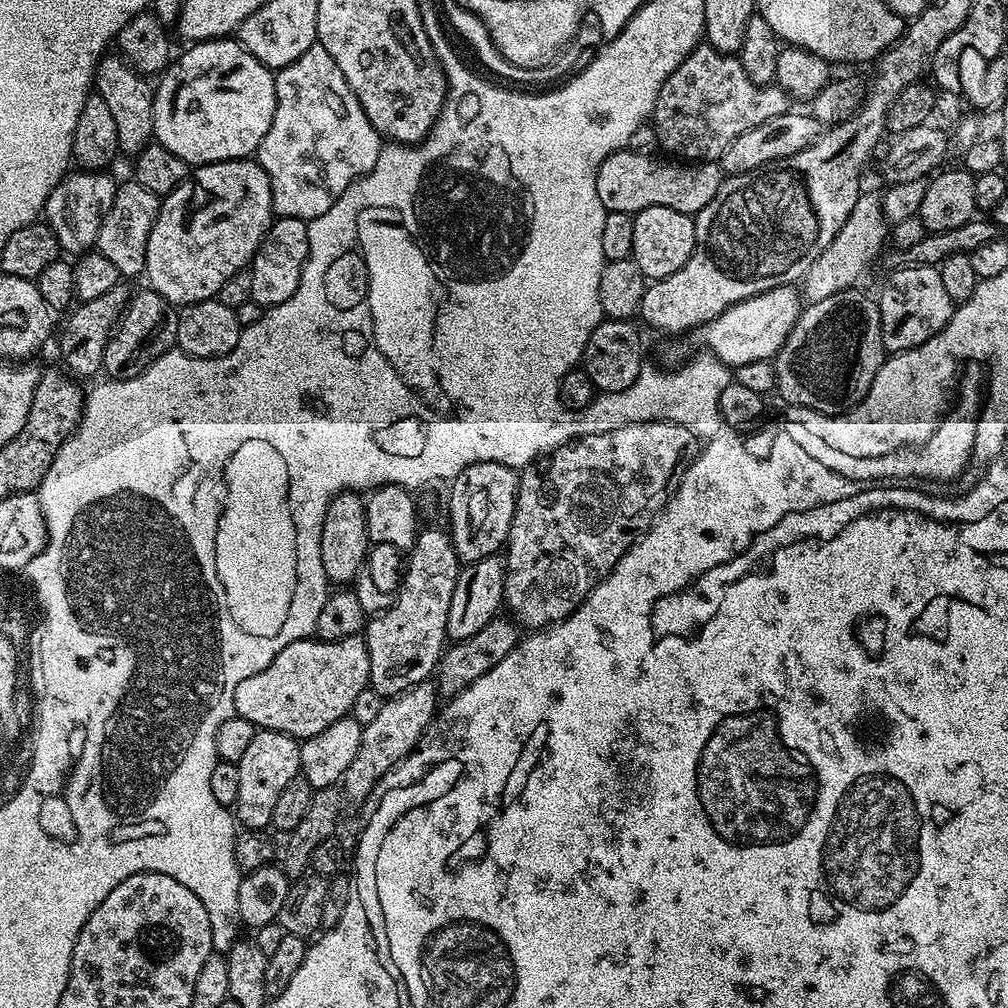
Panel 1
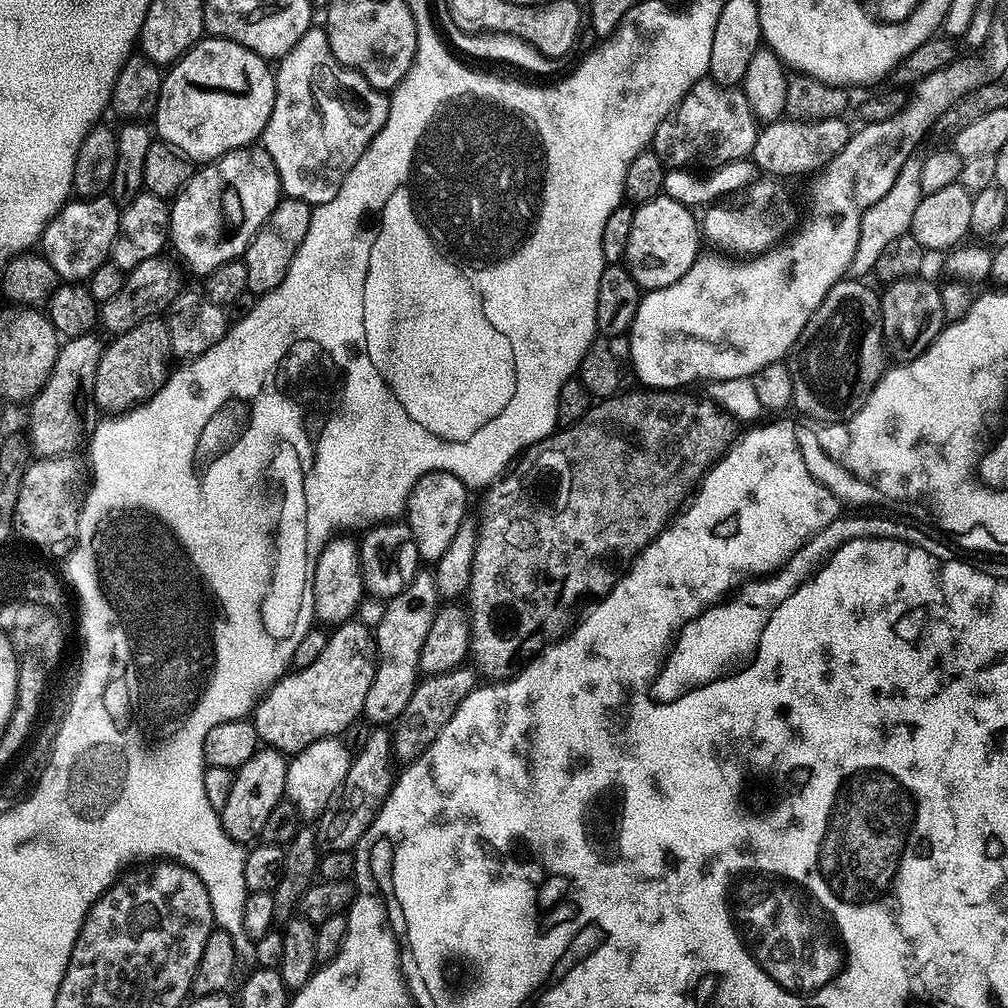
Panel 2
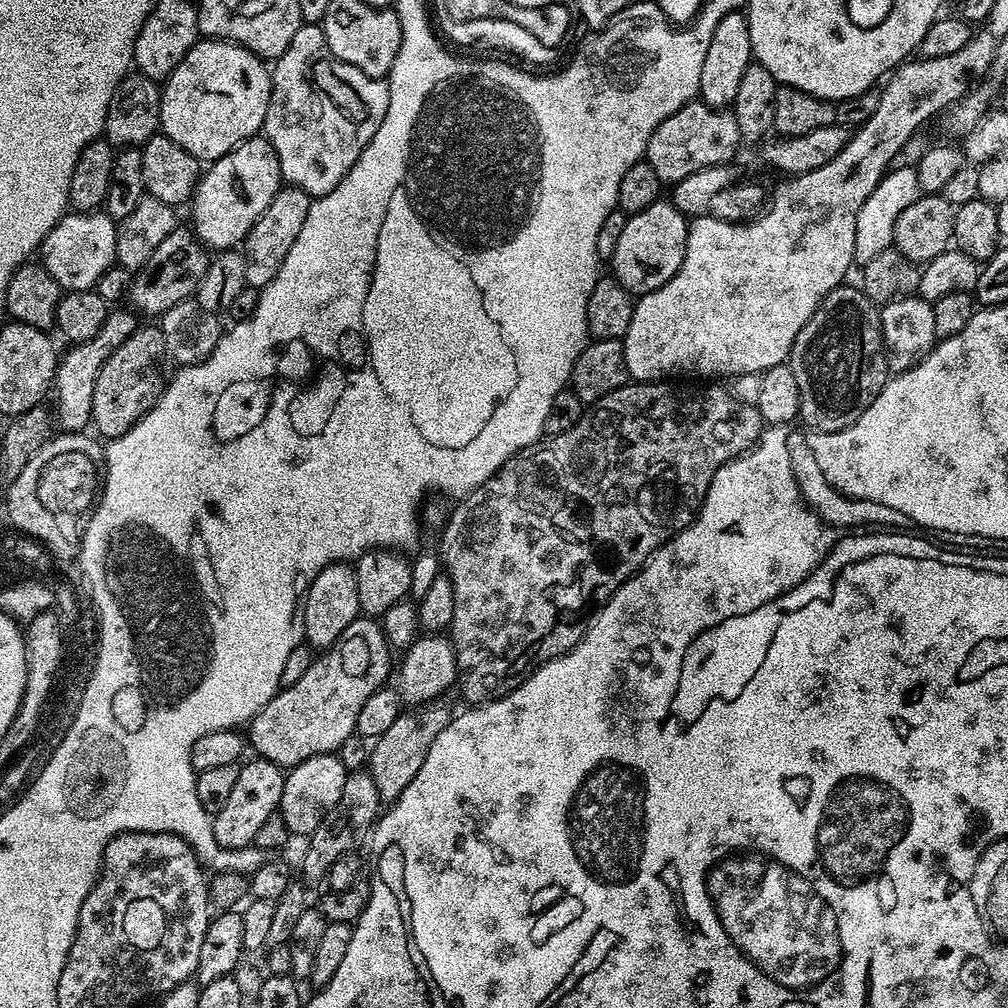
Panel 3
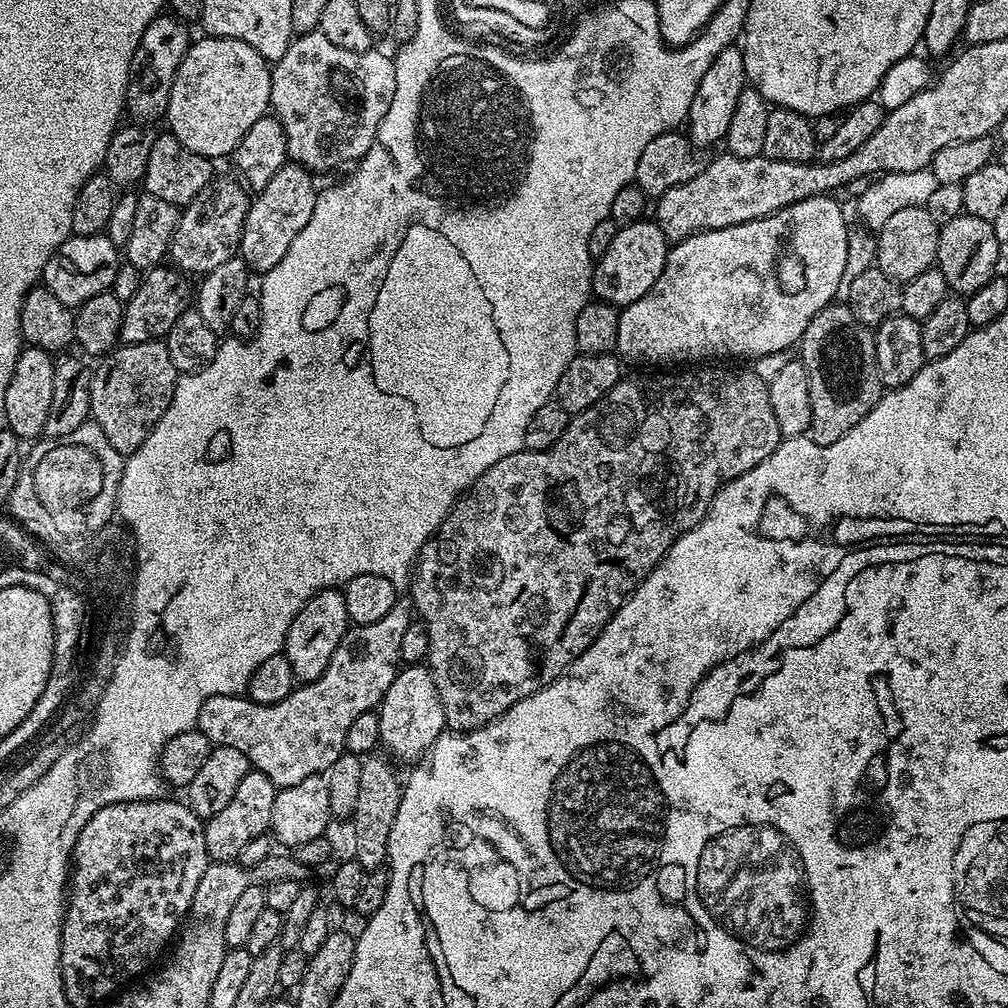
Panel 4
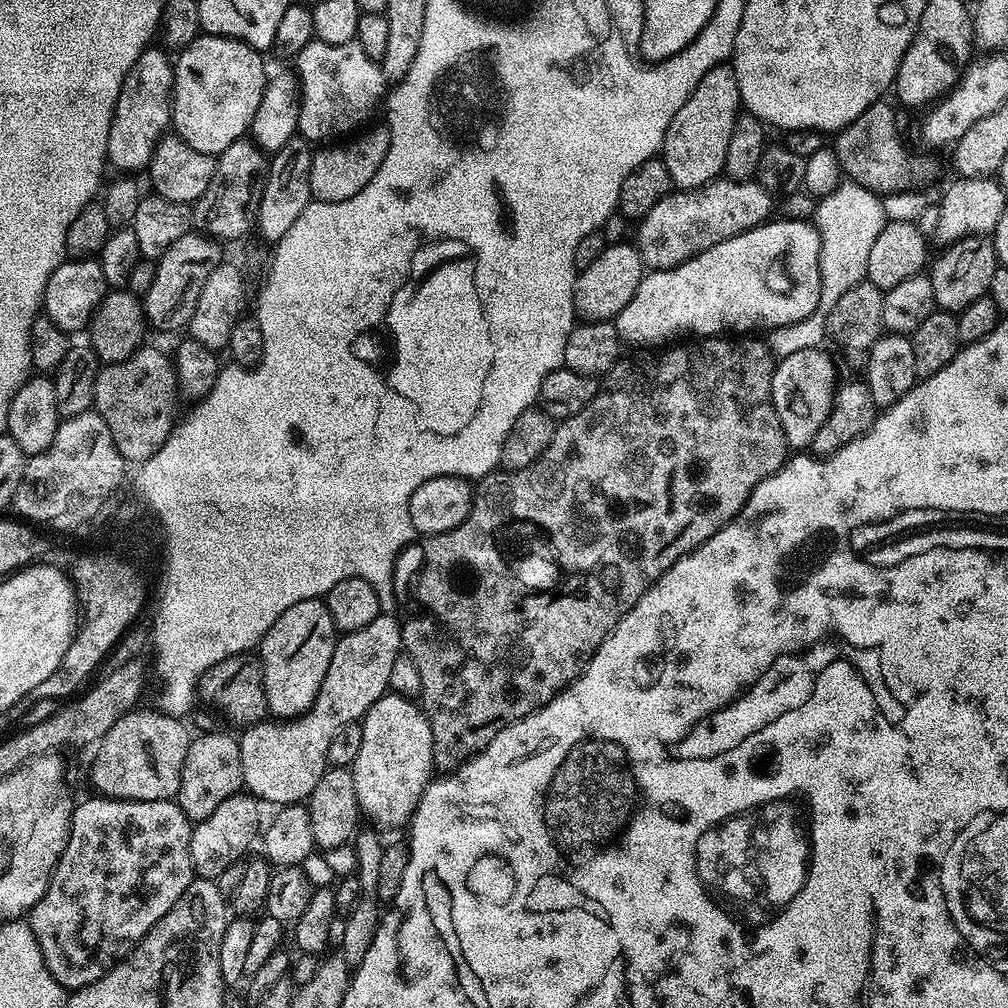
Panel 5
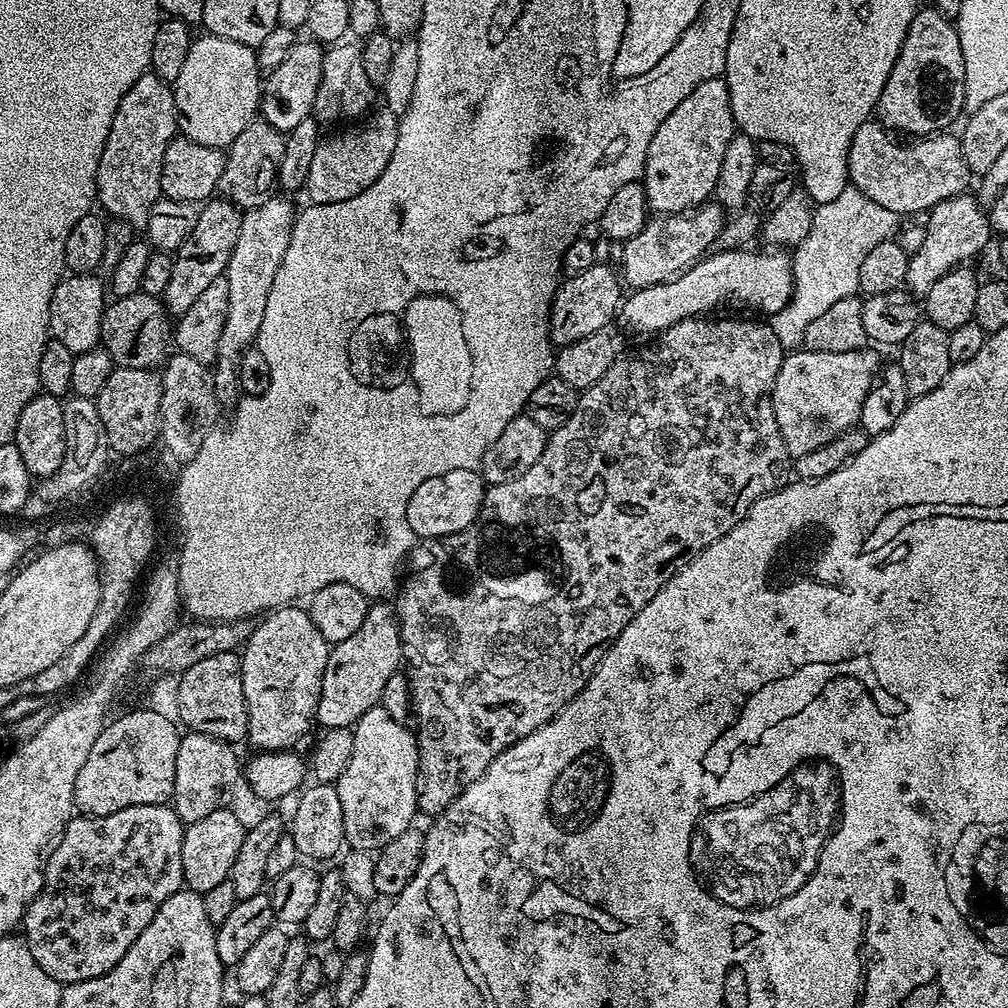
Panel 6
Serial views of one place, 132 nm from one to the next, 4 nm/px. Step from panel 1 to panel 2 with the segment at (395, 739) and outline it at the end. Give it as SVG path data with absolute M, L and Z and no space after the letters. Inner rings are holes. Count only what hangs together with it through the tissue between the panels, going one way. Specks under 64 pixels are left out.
M377 727L370 734L364 749L353 755L352 765L342 786L318 817L318 843L324 852L352 852L359 845L392 789L392 758L394 759L393 733L387 727Z

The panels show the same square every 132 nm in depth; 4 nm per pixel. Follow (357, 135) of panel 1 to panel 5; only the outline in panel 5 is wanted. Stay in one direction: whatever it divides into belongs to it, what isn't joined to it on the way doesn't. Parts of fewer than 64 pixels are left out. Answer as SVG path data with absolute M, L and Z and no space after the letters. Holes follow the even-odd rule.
M318 39L311 40L294 57L294 64L294 72L300 86L298 132L313 145L339 141L339 136L351 137L368 124L367 120L375 114L376 107L379 104L381 107L385 99L384 71L380 69L379 63L371 60L366 50L362 50L362 46L355 42L330 46Z

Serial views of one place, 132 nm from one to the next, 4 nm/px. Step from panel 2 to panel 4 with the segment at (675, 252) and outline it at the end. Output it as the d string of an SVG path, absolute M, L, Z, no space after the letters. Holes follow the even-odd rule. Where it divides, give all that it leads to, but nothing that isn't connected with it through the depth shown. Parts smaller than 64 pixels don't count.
M641 218L630 225L617 227L614 242L606 254L602 254L595 261L592 270L592 296L597 300L604 300L607 304L614 304L623 310L628 304L638 302L654 282L658 282L658 274L666 266L666 258L670 242L656 225L655 219Z

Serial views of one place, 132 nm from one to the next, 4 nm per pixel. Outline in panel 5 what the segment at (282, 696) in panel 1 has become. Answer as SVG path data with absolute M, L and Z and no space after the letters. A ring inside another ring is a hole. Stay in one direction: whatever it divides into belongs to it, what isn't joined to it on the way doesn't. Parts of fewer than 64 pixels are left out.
M381 614L370 622L370 626L362 626L362 630L343 633L334 646L334 658L330 658L330 670L326 670L326 678L322 678L322 686L314 698L314 702L300 716L284 718L265 718L259 724L249 724L239 733L238 739L242 750L242 778L244 788L251 795L259 798L265 805L283 806L299 804L307 801L312 795L312 784L325 768L329 767L328 751L334 734L342 730L342 726L363 721L365 714L389 691L390 670L394 666L394 658L402 655L402 624L392 614ZM288 780L308 780L306 784L288 784Z

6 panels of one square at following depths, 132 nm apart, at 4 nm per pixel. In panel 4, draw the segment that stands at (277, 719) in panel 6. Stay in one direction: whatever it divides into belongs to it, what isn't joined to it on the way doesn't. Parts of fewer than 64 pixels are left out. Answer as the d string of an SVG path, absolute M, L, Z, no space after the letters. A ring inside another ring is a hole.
M340 588L322 590L300 605L298 614L290 622L290 630L286 630L282 649L282 654L290 662L297 681L311 682L324 673L326 666L330 666L330 658L338 642L349 627L346 598Z

